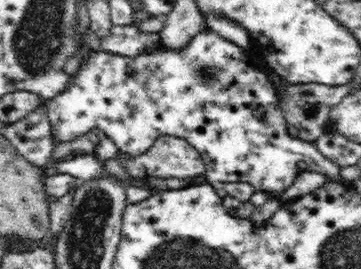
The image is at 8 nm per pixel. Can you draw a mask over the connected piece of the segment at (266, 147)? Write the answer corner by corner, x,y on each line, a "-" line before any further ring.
200,30
196,35
191,37
191,40
184,44
181,48
175,49
166,46
161,41
159,44
154,44
151,48
146,48
143,52
135,56
120,57
118,54
98,53
98,51
89,48
84,52
81,58
79,67
69,77
69,82
66,84
66,89
59,93
55,98
47,102
47,115
51,125
51,140
55,143
68,143
74,141
78,137
86,135
91,129
100,129
105,137
110,139
116,145
117,153
127,153
133,157
138,157
142,153
146,153
156,139
160,136
174,136
181,137
192,144
196,151
200,152
205,163
205,173
207,174
207,183
217,186
221,183
247,183
254,188
254,191
262,191
271,196
276,196
292,185
293,181
298,177
301,170
298,168
300,161
309,163
312,171
321,174
326,174
330,181
337,181
337,175
340,167
334,165
331,161
322,157
316,147
311,142
306,143
300,138
293,138
288,133
289,124
283,115
283,109
280,108
279,99
275,90
275,85
270,80
269,74
258,63
256,63
255,56
251,51
242,48
240,45
234,43
230,39
219,35
213,30

